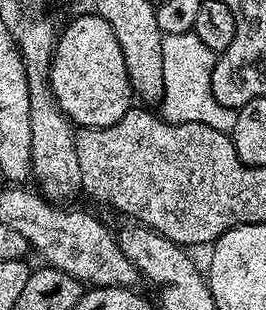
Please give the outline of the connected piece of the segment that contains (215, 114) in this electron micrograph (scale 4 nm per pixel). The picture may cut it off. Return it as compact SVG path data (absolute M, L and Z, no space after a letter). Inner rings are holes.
M196 33L165 37L162 43L164 96L158 102L164 120L172 123L206 123L206 127L231 134L237 110L227 109L212 94L212 68L216 65L216 58L217 54L212 53Z

